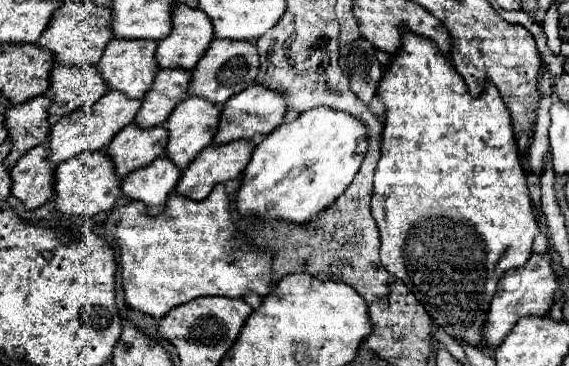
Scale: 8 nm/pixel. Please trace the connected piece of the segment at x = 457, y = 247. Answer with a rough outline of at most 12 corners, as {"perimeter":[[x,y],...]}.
{"perimeter":[[402,27],[380,261],[480,347],[538,235],[510,111]]}

